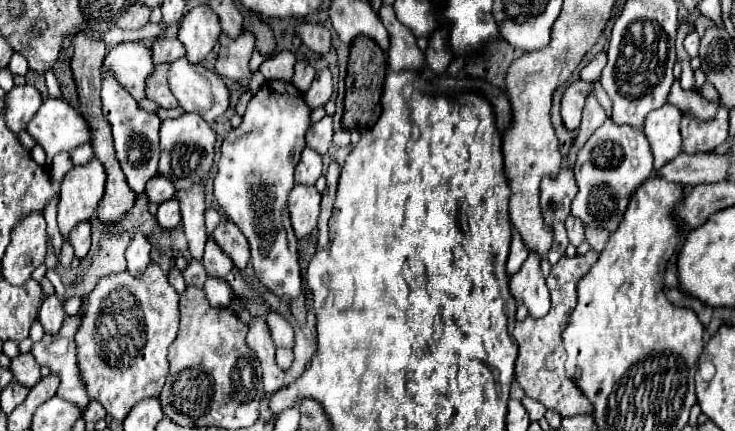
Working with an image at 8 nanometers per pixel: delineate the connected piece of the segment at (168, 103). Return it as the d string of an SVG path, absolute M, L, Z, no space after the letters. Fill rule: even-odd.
M156 65L154 75L152 75L150 81L148 81L146 93L148 93L148 97L150 97L152 101L156 101L160 107L164 107L164 109L174 109L174 107L178 107L178 101L174 99L172 91L170 91L170 87L168 87L168 83L166 83L166 71L168 71L168 65Z

